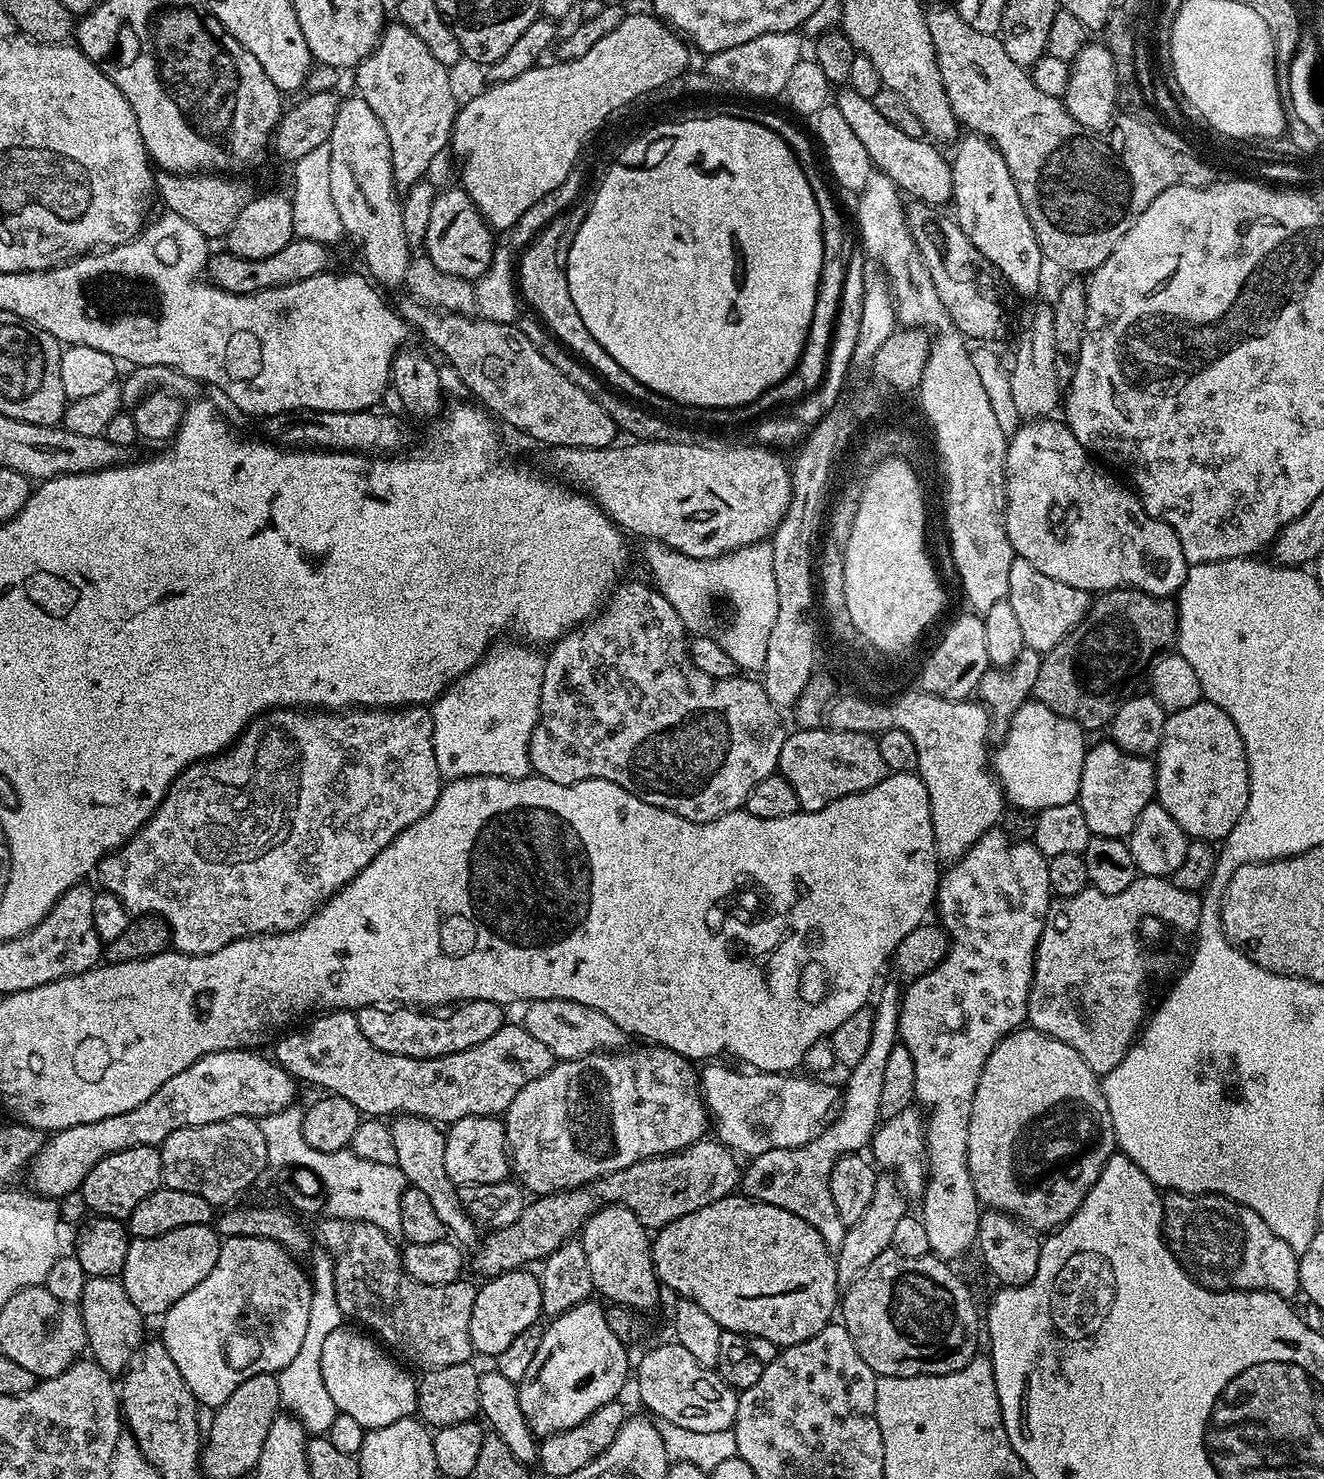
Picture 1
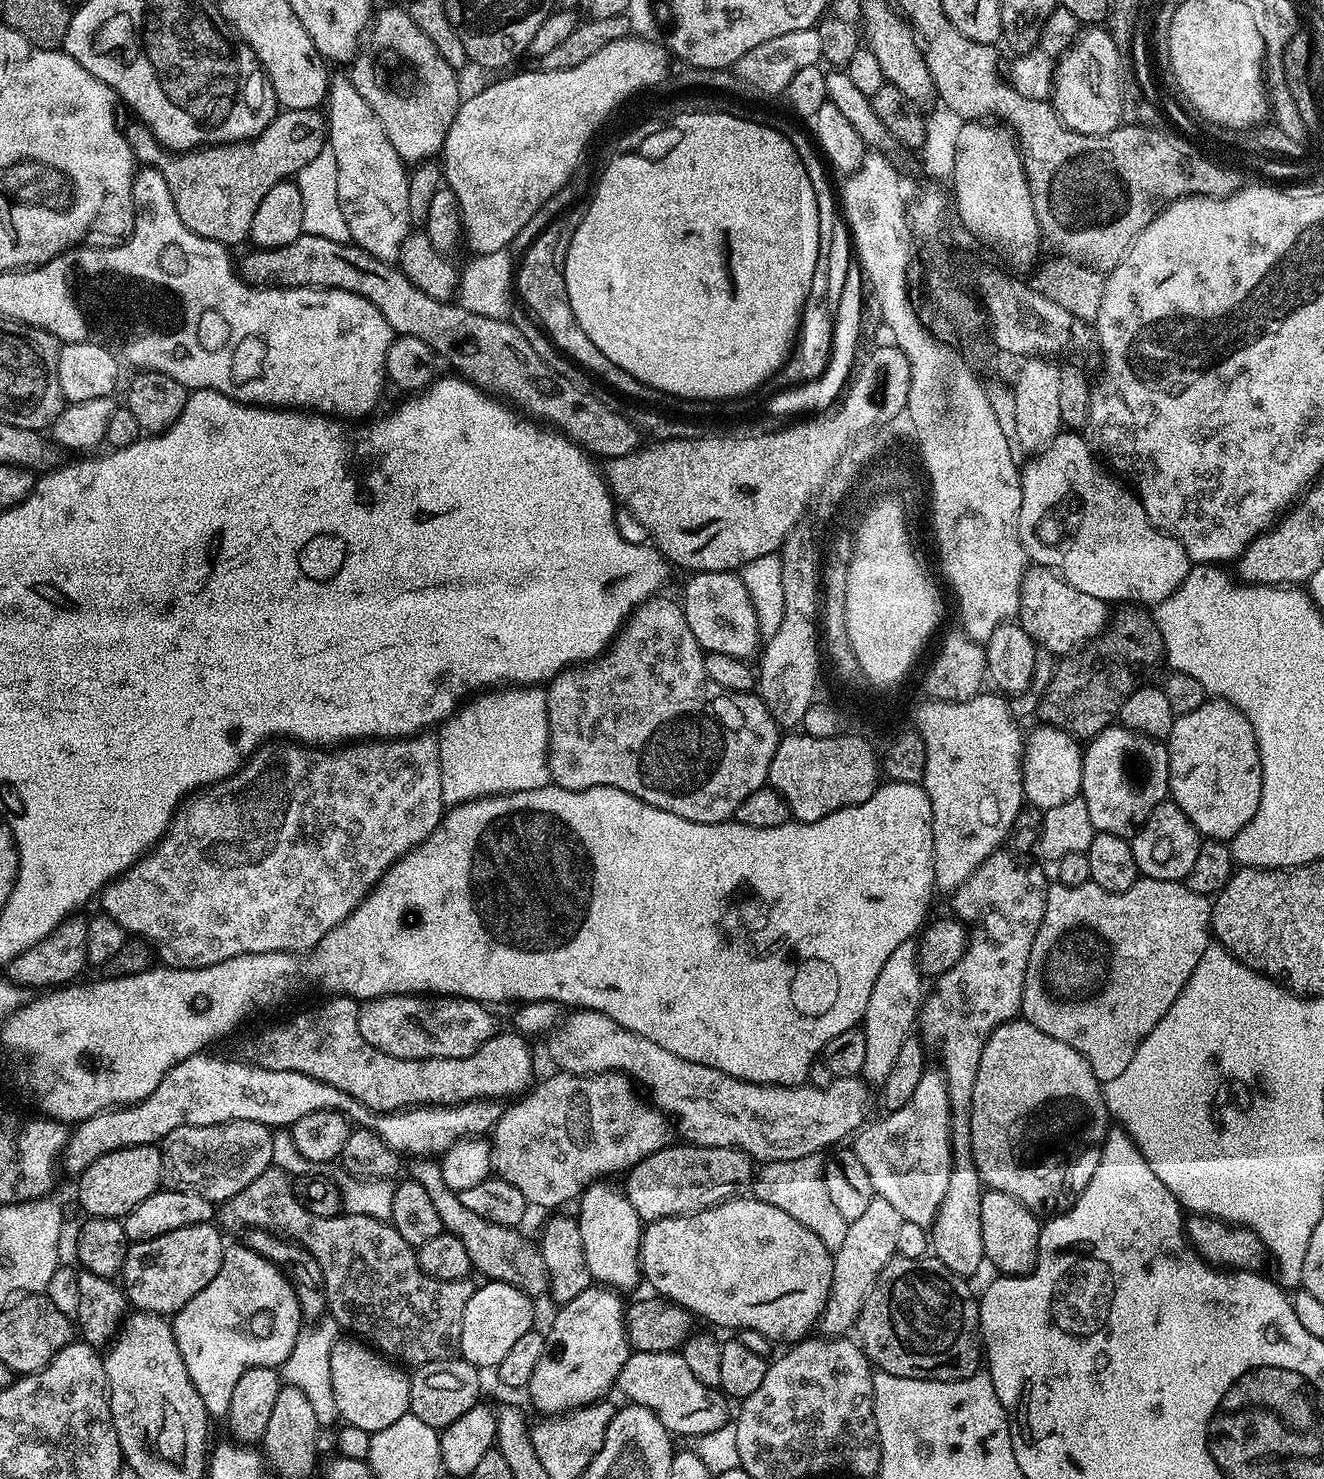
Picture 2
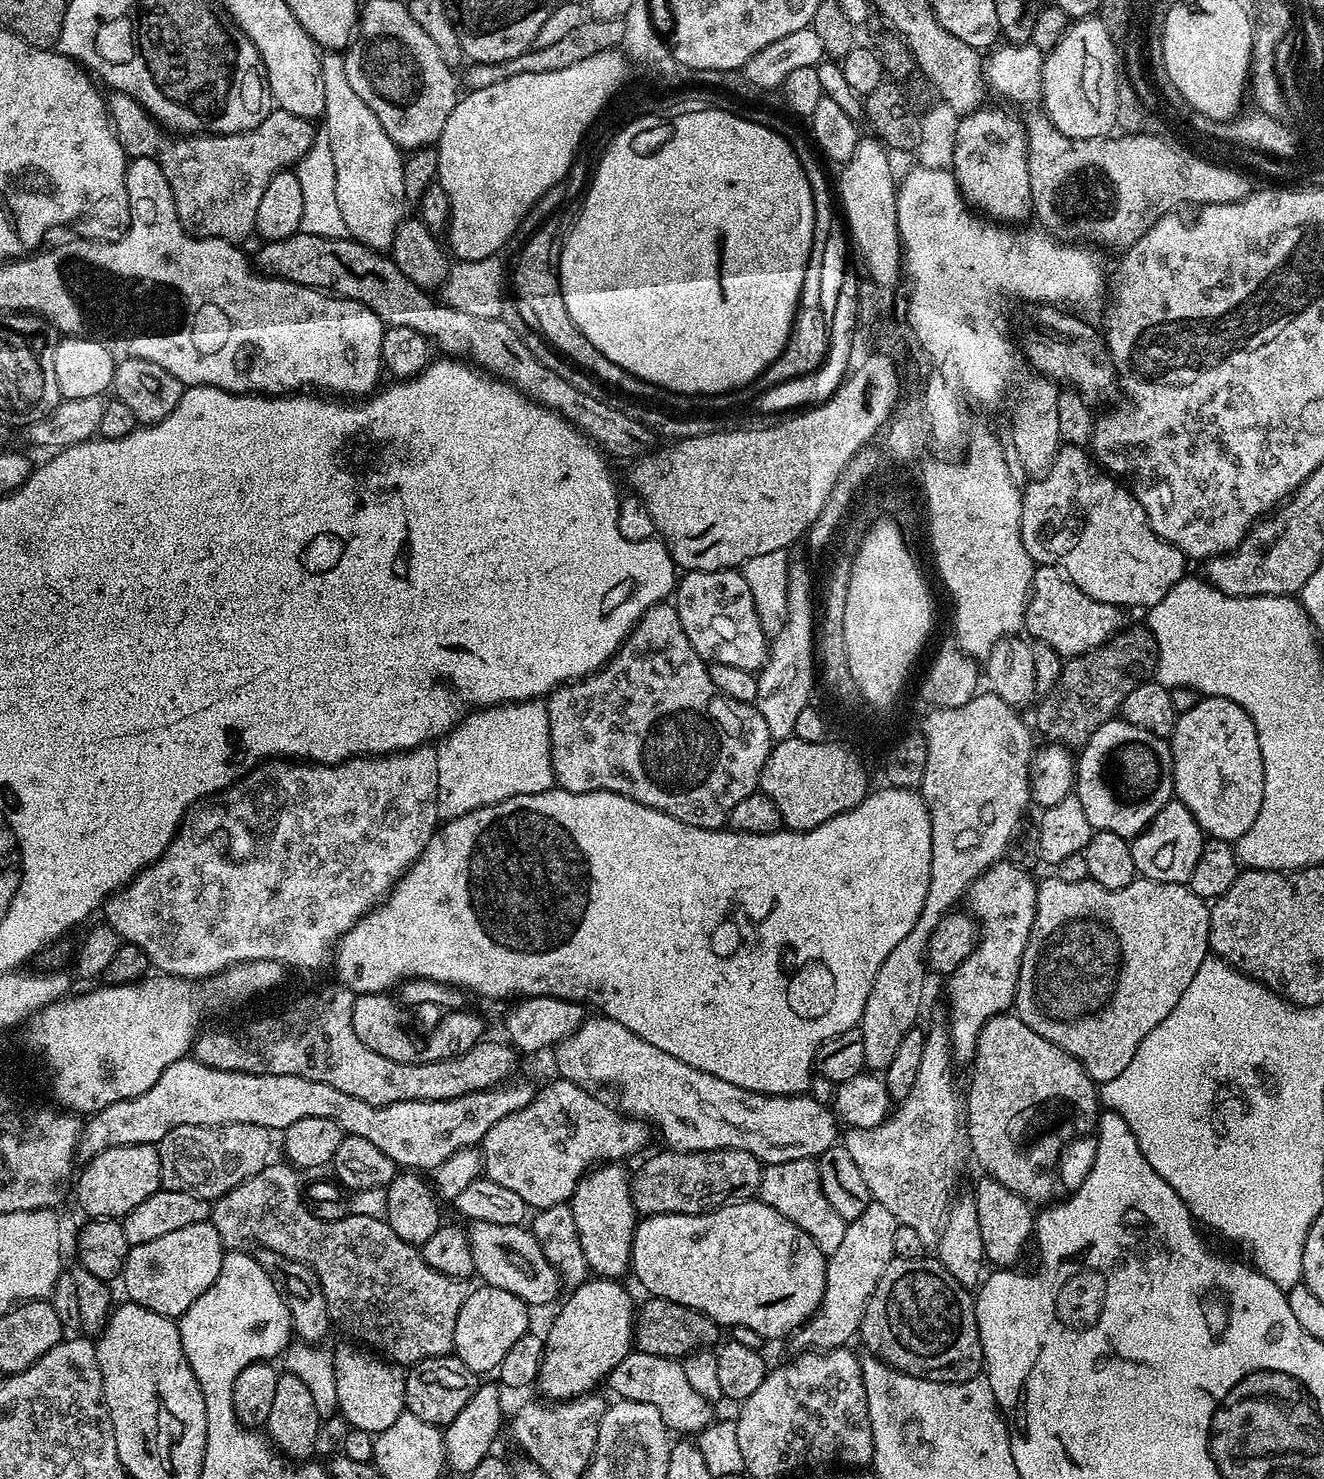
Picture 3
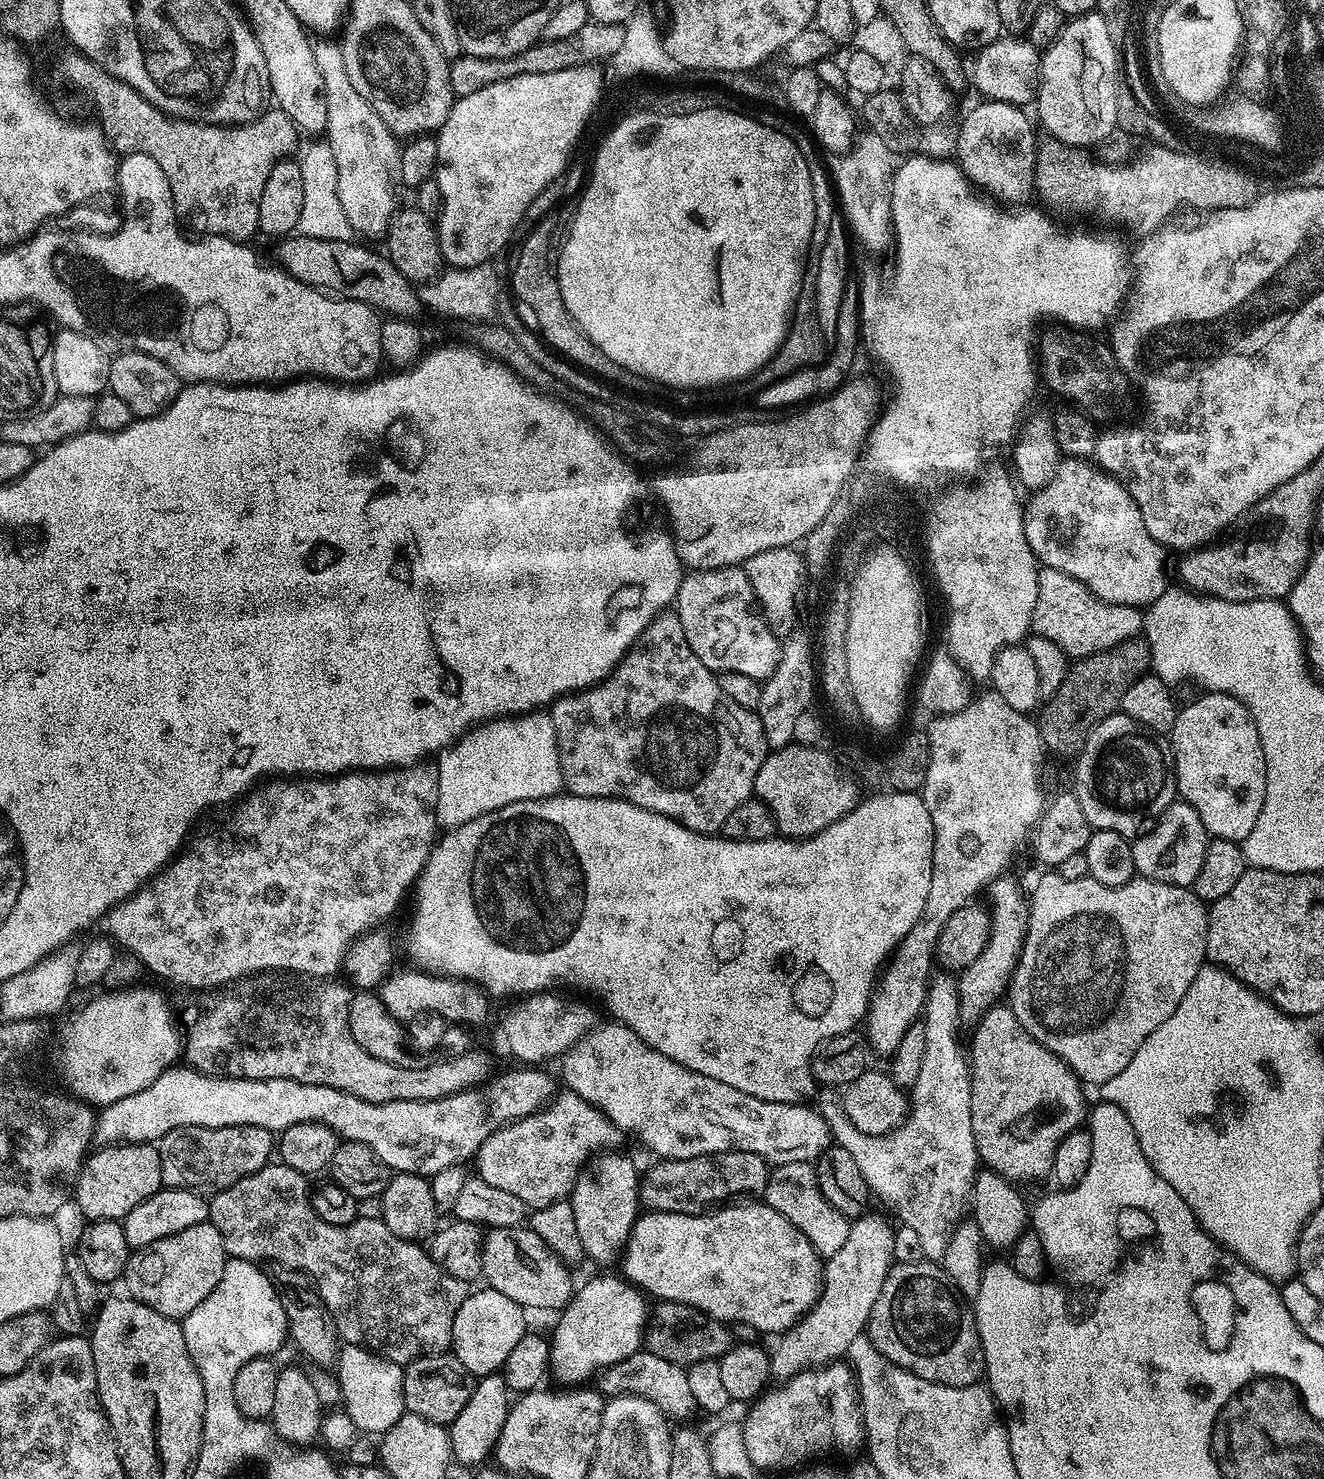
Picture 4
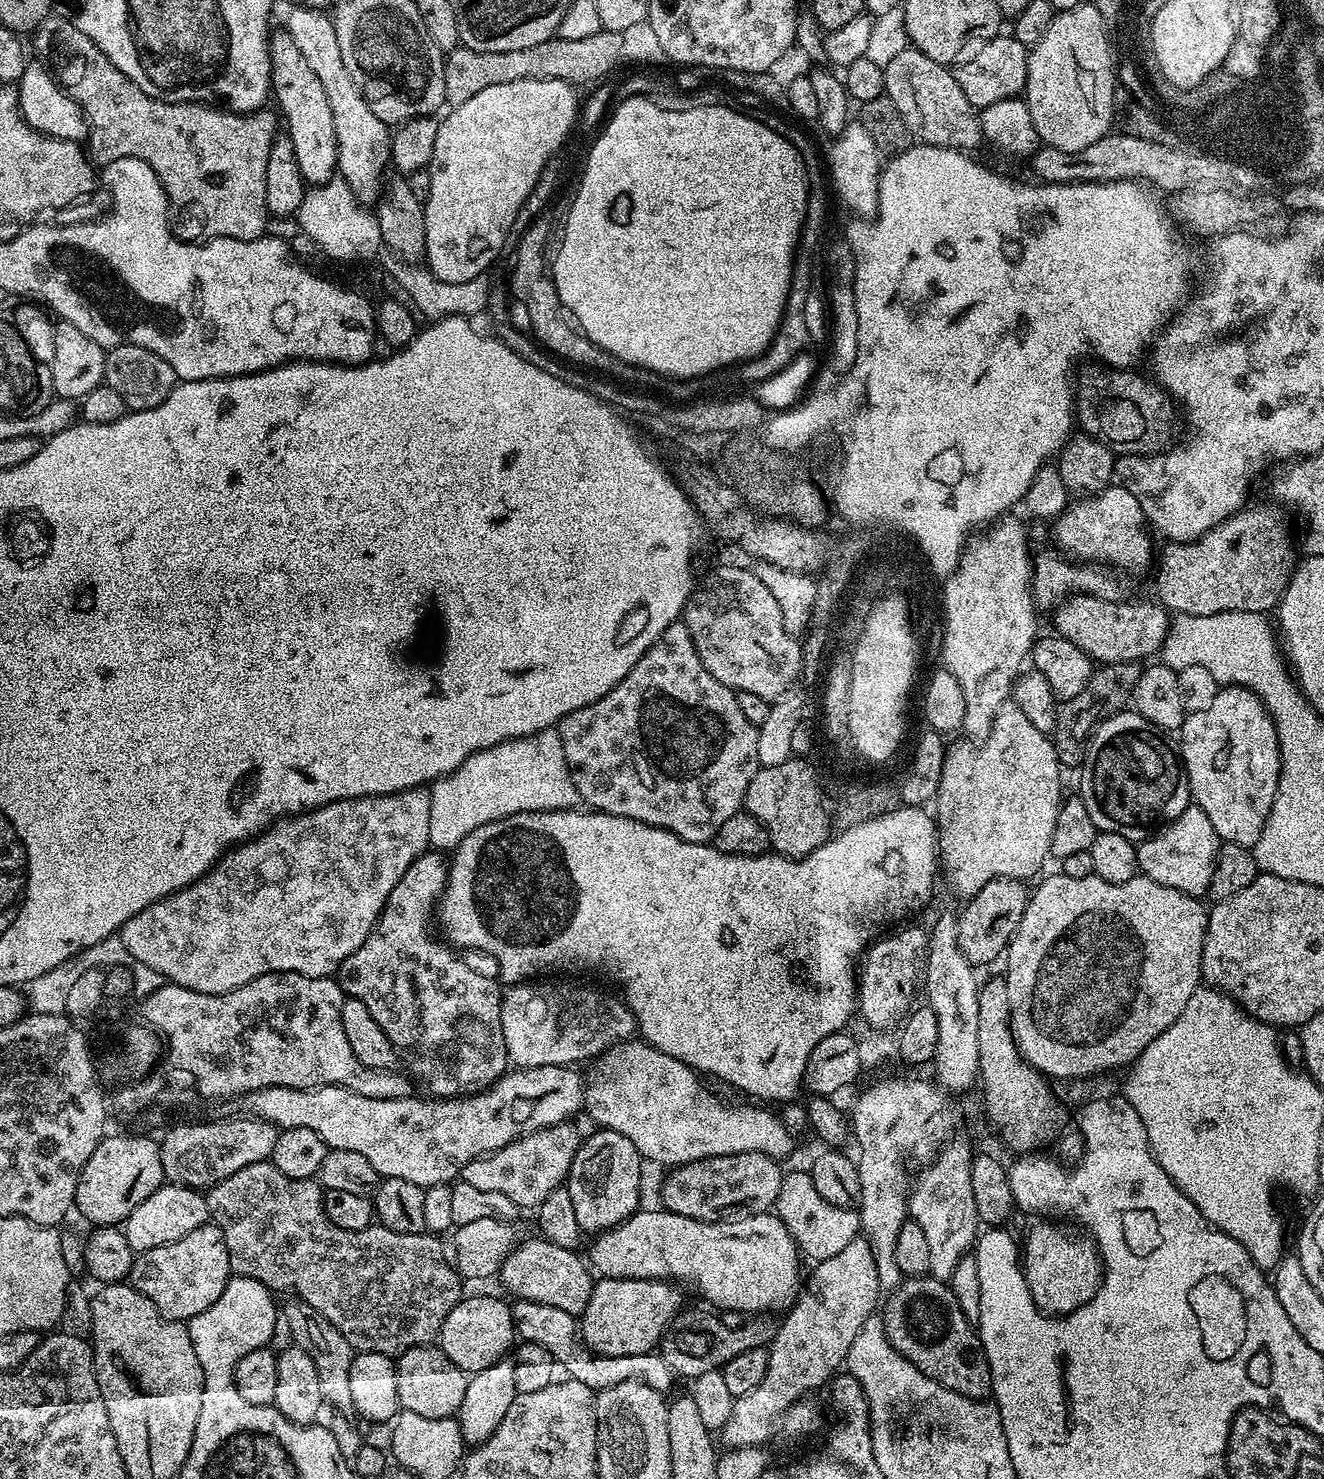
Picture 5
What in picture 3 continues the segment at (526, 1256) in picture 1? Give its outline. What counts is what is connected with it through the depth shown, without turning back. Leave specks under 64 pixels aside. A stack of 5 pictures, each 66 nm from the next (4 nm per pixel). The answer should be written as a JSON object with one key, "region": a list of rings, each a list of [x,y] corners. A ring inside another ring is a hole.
{"region":[[[737,1148],[709,1152],[656,1152],[631,1177],[632,1205],[641,1217],[658,1214],[702,1214],[720,1205],[755,1197],[762,1165],[754,1154]]]}

